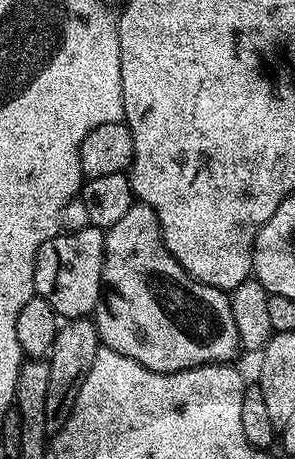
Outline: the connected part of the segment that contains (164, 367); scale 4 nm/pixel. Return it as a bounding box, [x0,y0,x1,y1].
[94,201,241,373]

